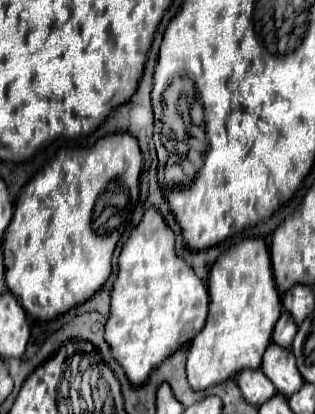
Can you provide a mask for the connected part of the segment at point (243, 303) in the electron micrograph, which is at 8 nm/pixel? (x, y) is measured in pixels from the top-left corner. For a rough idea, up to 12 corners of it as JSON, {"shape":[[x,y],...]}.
{"shape":[[247,238],[209,270],[189,344],[195,390],[259,368],[281,314],[270,252]]}

